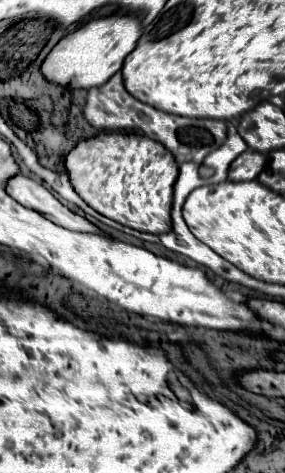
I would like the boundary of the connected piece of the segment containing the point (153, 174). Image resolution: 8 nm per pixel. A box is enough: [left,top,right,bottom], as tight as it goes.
[66,133,178,235]

